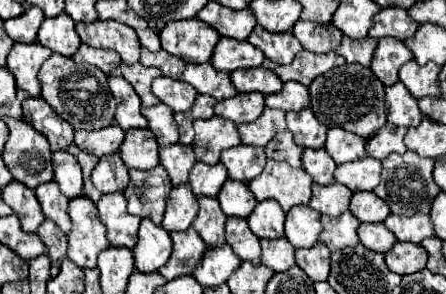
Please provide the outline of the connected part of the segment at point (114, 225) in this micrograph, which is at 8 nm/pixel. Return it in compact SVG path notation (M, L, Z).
M123 192L103 194L97 202L99 218L107 226L107 238L113 246L133 248L137 242L137 228L141 218L127 212L127 200Z

